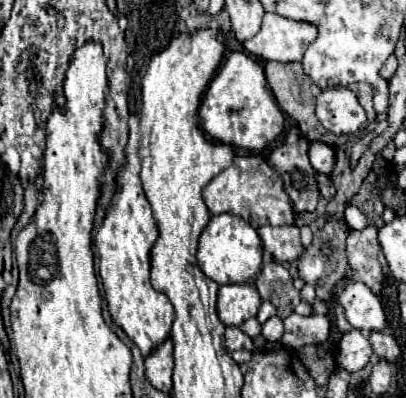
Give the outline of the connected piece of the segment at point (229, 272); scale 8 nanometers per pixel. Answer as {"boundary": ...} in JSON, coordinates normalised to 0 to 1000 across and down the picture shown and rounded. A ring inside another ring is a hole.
{"boundary":[[[564,535],[520,545],[515,565],[500,575],[490,595],[490,631],[485,631],[490,676],[534,716],[603,711],[618,696],[628,696],[643,681],[643,641],[648,641],[648,616],[633,580],[594,545]]]}

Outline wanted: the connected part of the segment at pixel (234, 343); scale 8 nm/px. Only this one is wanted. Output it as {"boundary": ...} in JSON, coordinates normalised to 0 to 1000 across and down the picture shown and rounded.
{"boundary":[[[564,822],[554,832],[554,872],[564,887],[584,882],[584,877],[608,877],[608,882],[628,882],[623,872],[623,852],[608,847],[589,822]]]}

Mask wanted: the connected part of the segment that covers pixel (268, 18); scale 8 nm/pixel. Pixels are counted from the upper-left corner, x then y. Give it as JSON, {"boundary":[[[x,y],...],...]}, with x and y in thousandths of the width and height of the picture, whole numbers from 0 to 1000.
{"boundary":[[[653,33],[643,73],[628,93],[599,103],[608,133],[658,153],[741,153],[761,108],[781,93],[781,73],[746,53],[702,48],[682,33]]]}

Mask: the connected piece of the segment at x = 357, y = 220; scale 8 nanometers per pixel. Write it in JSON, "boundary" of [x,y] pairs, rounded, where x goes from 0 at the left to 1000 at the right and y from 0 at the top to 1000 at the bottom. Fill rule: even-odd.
{"boundary":[[[860,515],[855,525],[850,525],[850,555],[855,555],[855,565],[865,570],[865,575],[879,575],[879,580],[894,580],[909,560],[904,560],[904,545],[879,525],[879,520],[869,520],[869,515]]]}

